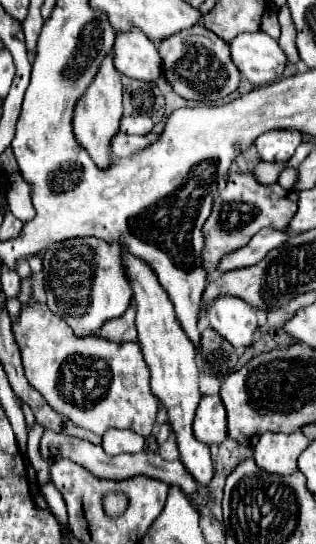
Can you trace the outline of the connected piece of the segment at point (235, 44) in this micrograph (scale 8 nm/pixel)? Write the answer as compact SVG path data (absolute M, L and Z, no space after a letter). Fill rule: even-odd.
M262 31L240 33L236 39L232 39L230 47L232 61L252 85L278 81L288 63L288 57L280 49L278 41Z

